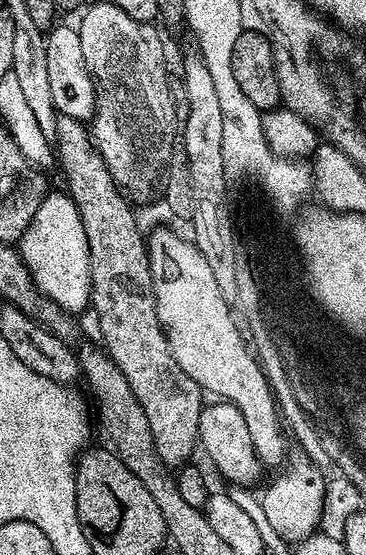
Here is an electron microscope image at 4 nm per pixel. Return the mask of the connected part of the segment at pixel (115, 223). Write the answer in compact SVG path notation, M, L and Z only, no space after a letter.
M65 114L57 117L57 128L53 139L59 145L59 166L63 169L63 178L67 181L66 193L77 204L79 215L85 228L85 236L91 253L91 301L90 309L95 309L99 317L99 334L103 337L102 349L121 368L125 380L129 380L129 388L133 388L133 396L145 411L145 420L149 420L149 432L153 432L155 454L160 462L168 468L182 468L192 461L199 446L199 421L205 405L205 391L173 360L173 352L169 348L169 340L163 331L161 320L157 316L155 289L151 279L151 261L147 258L147 242L145 234L139 231L139 222L126 202L124 191L113 180L111 170L99 155L88 127L78 118L70 118Z

